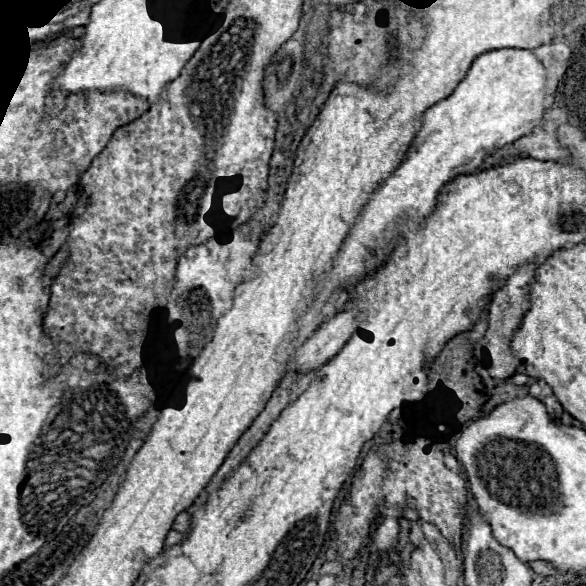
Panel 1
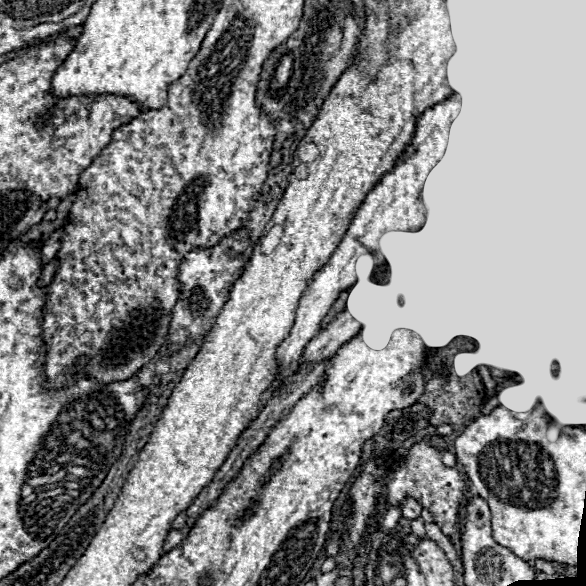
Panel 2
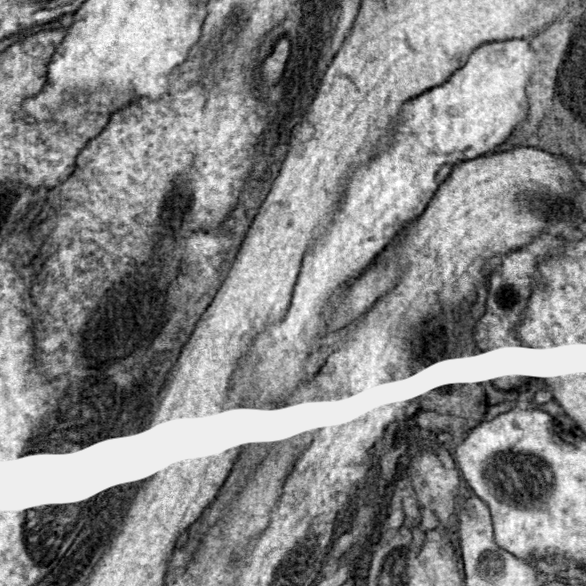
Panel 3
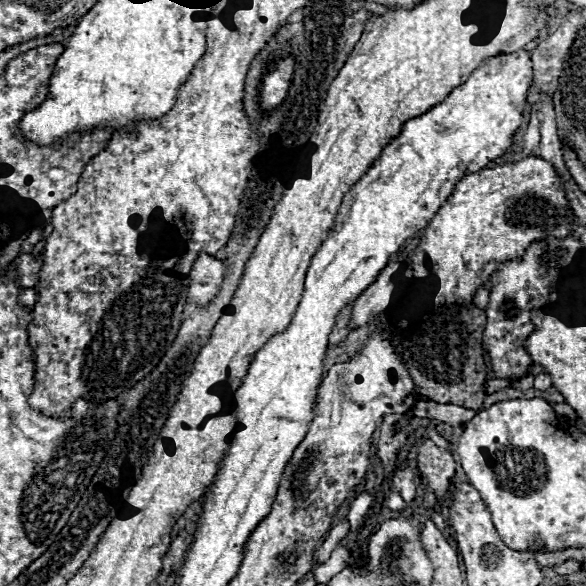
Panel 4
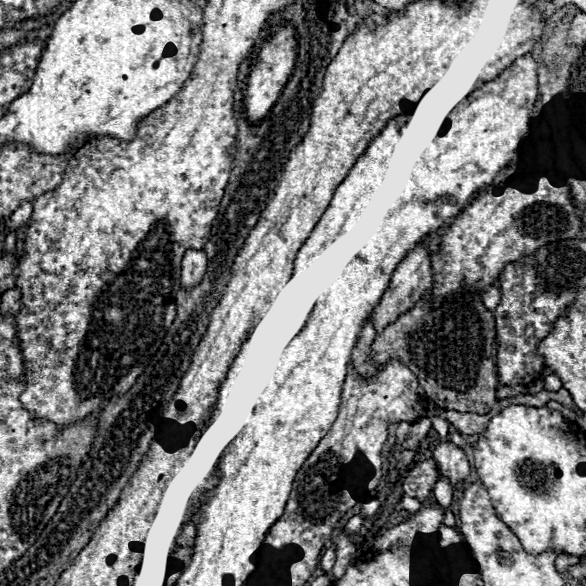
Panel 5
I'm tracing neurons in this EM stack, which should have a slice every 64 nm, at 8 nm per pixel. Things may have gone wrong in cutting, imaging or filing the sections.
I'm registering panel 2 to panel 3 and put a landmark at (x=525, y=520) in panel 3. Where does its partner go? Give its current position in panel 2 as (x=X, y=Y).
(x=524, y=516)

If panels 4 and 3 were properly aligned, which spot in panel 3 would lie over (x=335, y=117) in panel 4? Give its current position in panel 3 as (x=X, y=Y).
(x=332, y=96)

